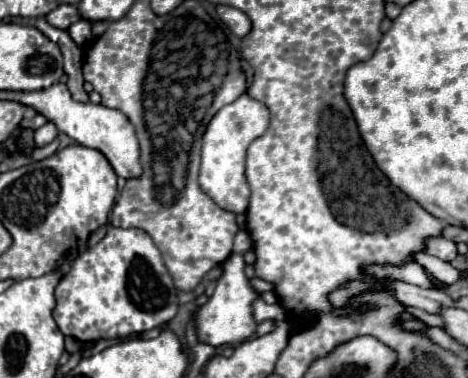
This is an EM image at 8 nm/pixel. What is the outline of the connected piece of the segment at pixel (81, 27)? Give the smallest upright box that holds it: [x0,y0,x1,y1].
[67,19,91,49]

